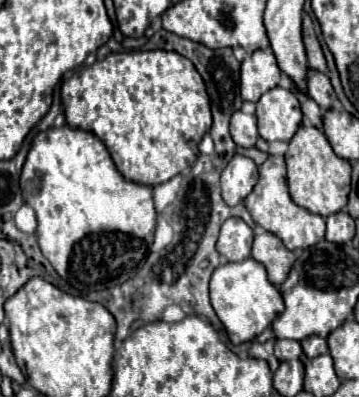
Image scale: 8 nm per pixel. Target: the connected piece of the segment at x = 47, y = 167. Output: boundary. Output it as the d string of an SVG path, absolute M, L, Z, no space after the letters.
M67 124L39 132L31 142L31 150L21 170L21 190L25 204L37 214L35 234L43 256L73 288L103 290L123 284L139 270L155 234L157 212L153 206L153 188L125 180L95 134L69 128Z

